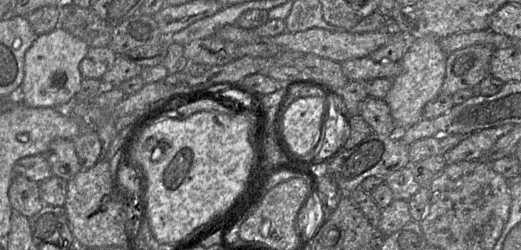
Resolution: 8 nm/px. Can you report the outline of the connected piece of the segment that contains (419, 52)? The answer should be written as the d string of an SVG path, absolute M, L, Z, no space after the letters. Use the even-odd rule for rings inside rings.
M434 37L409 39L408 48L400 61L401 73L392 79L391 89L384 99L399 129L405 129L420 121L425 104L440 94L446 62L447 55L441 49L439 39Z

